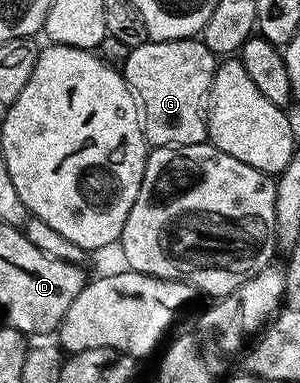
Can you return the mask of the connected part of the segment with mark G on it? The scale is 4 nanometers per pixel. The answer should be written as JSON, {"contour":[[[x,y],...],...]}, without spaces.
{"contour":[[[197,38],[164,39],[131,47],[124,78],[140,104],[144,134],[151,148],[207,142],[206,108],[215,70],[216,56]]]}

